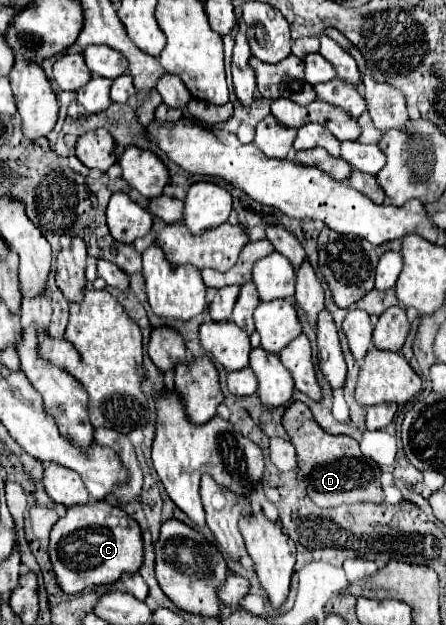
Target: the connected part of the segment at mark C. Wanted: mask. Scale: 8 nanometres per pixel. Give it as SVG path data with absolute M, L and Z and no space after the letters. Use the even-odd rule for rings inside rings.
M94 501L70 507L66 517L60 519L50 531L48 553L56 571L58 585L66 593L74 595L84 591L84 587L110 585L120 579L126 591L132 593L136 599L144 601L148 595L146 581L140 573L134 573L142 567L144 561L140 525L128 513L124 513L120 507L110 505L108 501Z

